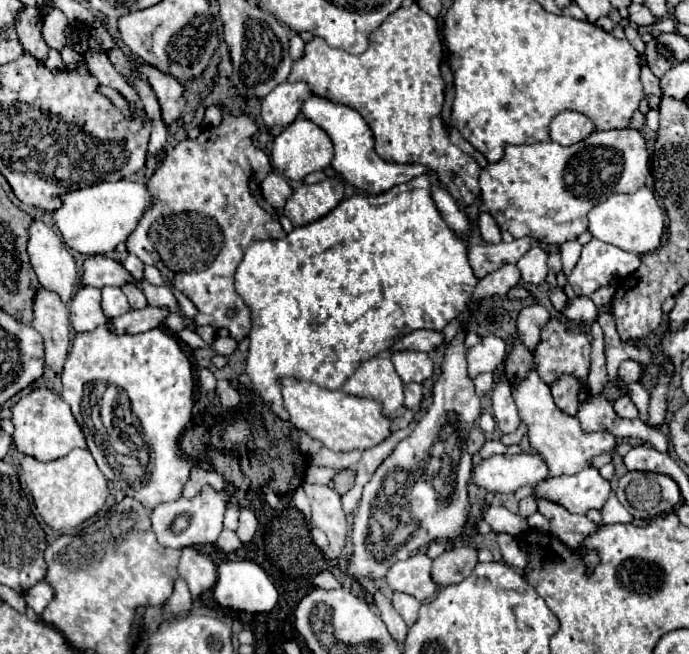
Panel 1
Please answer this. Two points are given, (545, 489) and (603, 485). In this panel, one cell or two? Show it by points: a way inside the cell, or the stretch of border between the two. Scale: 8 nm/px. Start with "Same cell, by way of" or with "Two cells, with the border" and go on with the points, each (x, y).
Same cell, by way of (601, 496)

